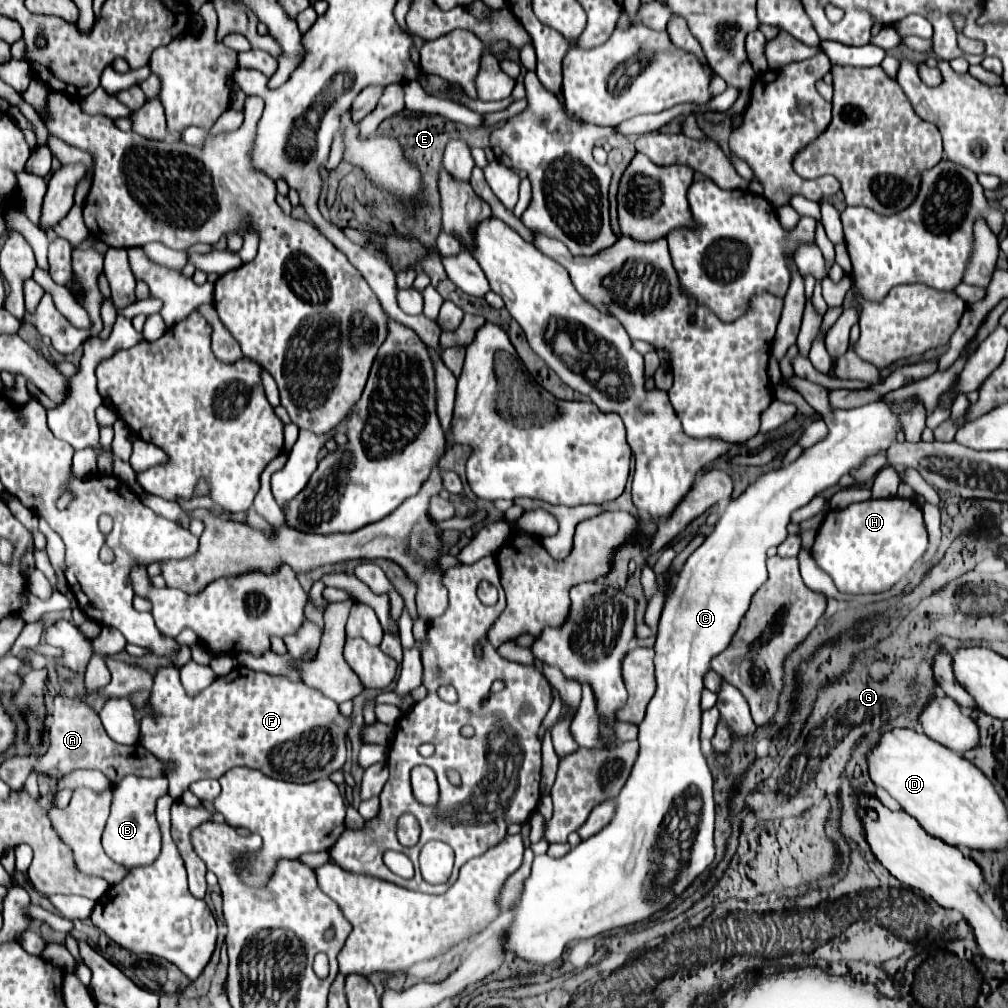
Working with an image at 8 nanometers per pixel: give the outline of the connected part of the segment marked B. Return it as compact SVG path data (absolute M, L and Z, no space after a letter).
M126 776L113 791L111 815L107 819L107 827L103 833L103 849L105 853L119 865L127 869L143 867L153 863L161 851L161 833L155 821L155 801L167 793L165 777Z

